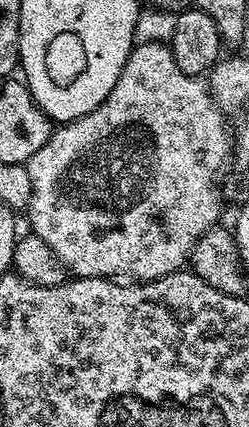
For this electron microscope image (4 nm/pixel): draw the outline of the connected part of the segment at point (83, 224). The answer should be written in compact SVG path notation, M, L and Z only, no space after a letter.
M144 42L135 44L134 49L128 55L128 59L124 63L124 71L120 71L120 79L116 83L116 87L112 87L110 94L104 99L104 103L100 103L100 107L93 109L88 115L78 117L74 121L67 121L59 124L53 130L48 139L48 143L44 143L44 147L40 147L40 151L36 151L36 155L32 155L32 159L25 164L28 171L28 179L32 181L32 195L28 206L28 214L30 213L30 229L29 232L33 236L44 239L44 243L48 243L48 247L52 247L52 251L60 259L60 263L65 265L67 270L75 278L79 277L108 277L111 279L137 279L139 282L155 281L157 277L163 277L169 273L177 273L190 260L190 252L196 247L198 240L204 236L209 229L215 228L219 224L218 216L222 213L222 189L218 186L218 172L222 168L227 168L228 162L232 157L232 133L228 128L228 122L221 109L214 103L214 96L210 94L210 86L202 77L193 77L192 75L184 75L184 71L180 71L180 67L176 67L176 59L172 55L169 44L160 42Z

